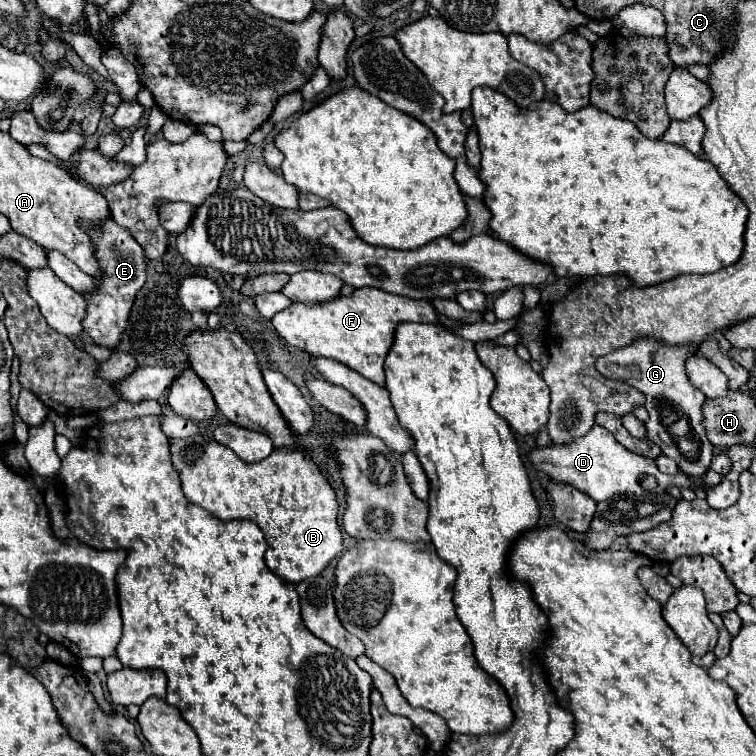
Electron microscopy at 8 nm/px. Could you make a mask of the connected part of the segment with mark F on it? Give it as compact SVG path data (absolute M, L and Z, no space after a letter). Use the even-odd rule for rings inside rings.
M361 287L347 297L339 295L325 303L309 305L297 301L271 319L277 333L289 345L307 351L313 357L327 357L343 363L377 385L385 385L383 361L393 345L395 327L401 321L439 323L429 301L385 293L375 287Z

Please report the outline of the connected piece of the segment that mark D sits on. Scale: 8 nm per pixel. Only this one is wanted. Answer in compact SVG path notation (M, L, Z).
M593 425L593 429L585 435L575 439L573 443L567 445L547 445L547 447L535 447L529 453L529 461L533 463L533 467L541 473L545 473L553 483L563 483L563 485L571 485L575 489L579 489L581 493L589 495L593 501L605 501L609 497L615 495L643 495L643 487L641 487L641 479L645 475L651 475L657 479L657 491L665 491L669 485L677 485L679 489L693 489L693 483L687 479L687 475L683 473L675 473L675 475L663 475L653 459L647 459L643 455L631 453L629 449L625 449L615 437L613 433L609 433L605 427L601 425Z

